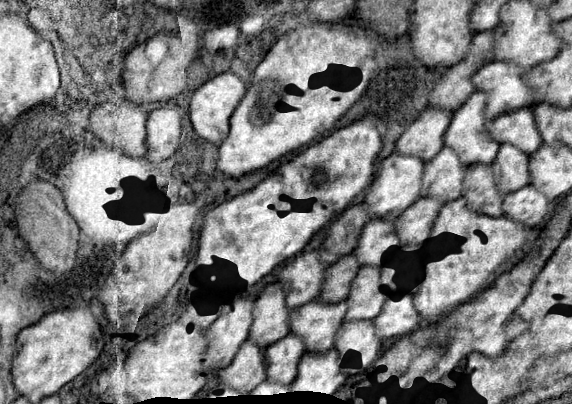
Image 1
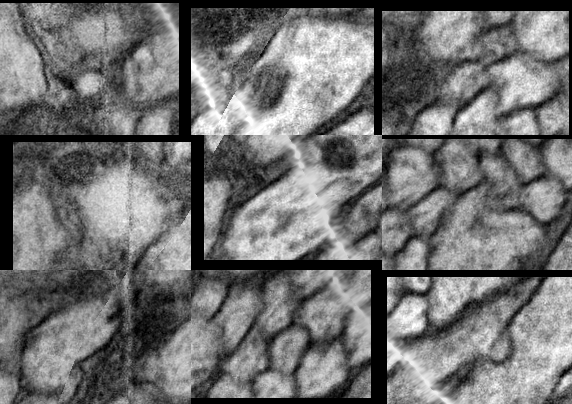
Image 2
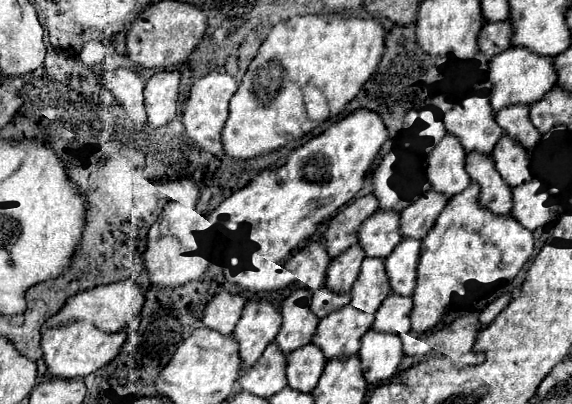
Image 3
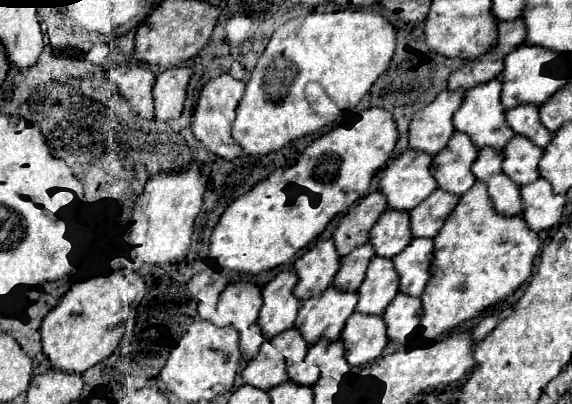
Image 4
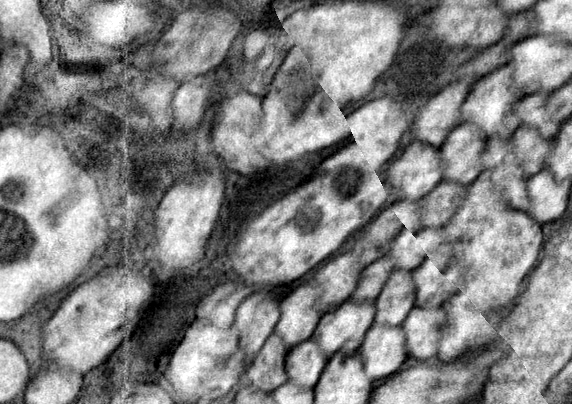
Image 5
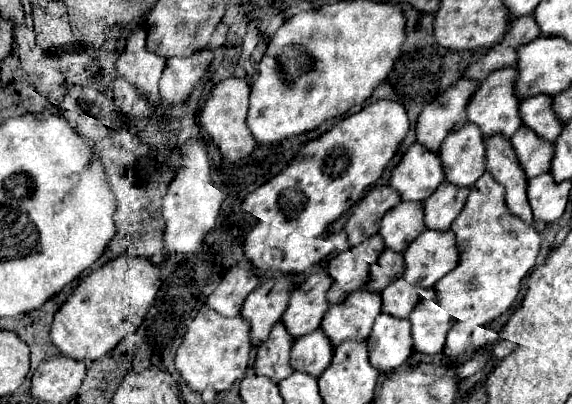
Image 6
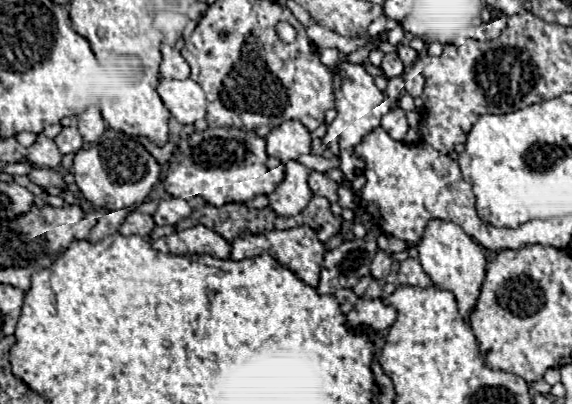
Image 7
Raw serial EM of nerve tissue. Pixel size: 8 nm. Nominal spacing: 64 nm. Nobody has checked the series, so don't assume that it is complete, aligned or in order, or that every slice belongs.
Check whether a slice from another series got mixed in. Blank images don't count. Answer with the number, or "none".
7

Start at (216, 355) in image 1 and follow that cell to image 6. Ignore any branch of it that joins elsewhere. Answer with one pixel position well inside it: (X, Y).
(268, 303)

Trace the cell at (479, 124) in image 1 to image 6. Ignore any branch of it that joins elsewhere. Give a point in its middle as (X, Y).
(494, 108)

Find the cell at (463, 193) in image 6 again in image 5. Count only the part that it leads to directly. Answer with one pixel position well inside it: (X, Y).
(435, 209)

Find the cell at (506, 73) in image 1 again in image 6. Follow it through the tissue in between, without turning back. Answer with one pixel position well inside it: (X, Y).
(549, 66)

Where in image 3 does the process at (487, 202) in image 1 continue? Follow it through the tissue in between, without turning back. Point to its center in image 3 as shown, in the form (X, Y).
(495, 196)

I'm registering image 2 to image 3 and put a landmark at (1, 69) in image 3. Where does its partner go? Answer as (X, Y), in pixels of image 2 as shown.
(0, 97)

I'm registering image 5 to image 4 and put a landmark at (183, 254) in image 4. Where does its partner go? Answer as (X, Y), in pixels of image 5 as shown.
(199, 270)

